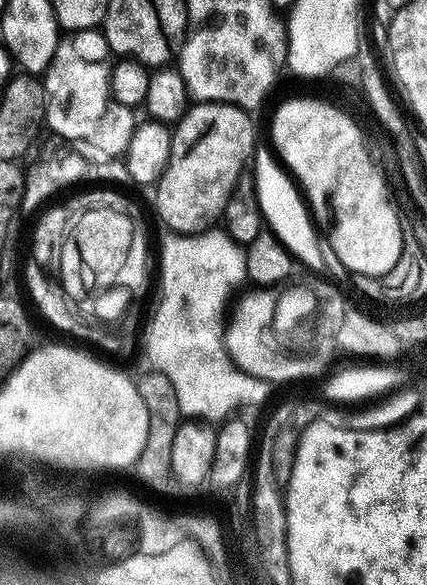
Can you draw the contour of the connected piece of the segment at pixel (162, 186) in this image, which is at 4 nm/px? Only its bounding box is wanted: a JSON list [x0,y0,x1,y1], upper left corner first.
[155,101,259,235]

